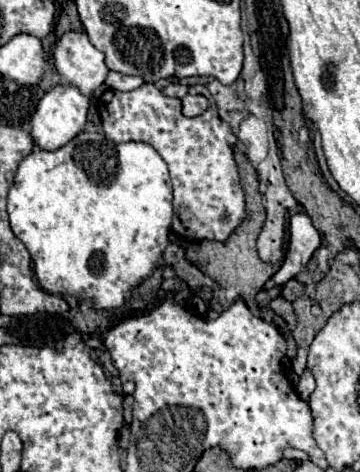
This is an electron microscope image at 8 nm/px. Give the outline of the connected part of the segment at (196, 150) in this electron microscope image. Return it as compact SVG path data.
M146 83L136 91L122 93L108 89L98 111L108 139L114 143L142 141L152 145L168 163L174 185L174 221L172 229L188 241L226 241L246 219L244 189L232 147L236 135L230 123L208 109L196 119L182 115L182 103L176 97L164 95L154 83Z

